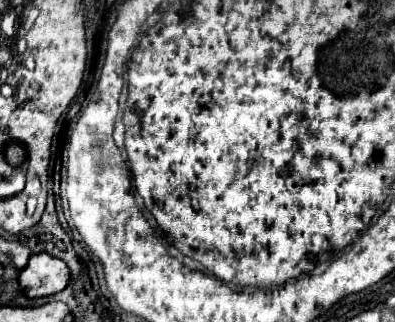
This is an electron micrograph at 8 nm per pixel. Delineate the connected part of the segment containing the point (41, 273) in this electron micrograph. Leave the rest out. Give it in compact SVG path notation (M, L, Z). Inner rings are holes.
M33 254L27 268L19 272L19 286L29 298L43 298L61 292L69 284L69 268L51 254Z

